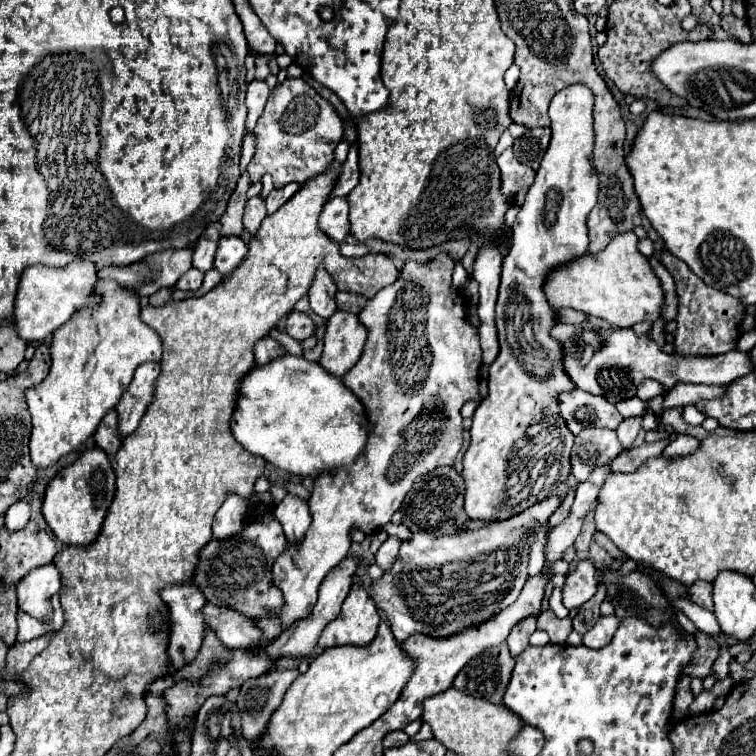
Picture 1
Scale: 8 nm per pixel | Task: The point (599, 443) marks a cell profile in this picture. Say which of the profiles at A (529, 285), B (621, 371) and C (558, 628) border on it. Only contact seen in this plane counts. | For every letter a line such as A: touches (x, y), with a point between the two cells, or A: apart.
A: touches (570, 455)
B: apart
C: apart

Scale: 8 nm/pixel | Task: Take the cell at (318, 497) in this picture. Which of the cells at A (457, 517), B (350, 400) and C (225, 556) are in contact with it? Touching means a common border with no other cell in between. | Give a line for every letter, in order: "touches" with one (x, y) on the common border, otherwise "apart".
A: touches (421, 476)
B: touches (367, 434)
C: touches (277, 587)

